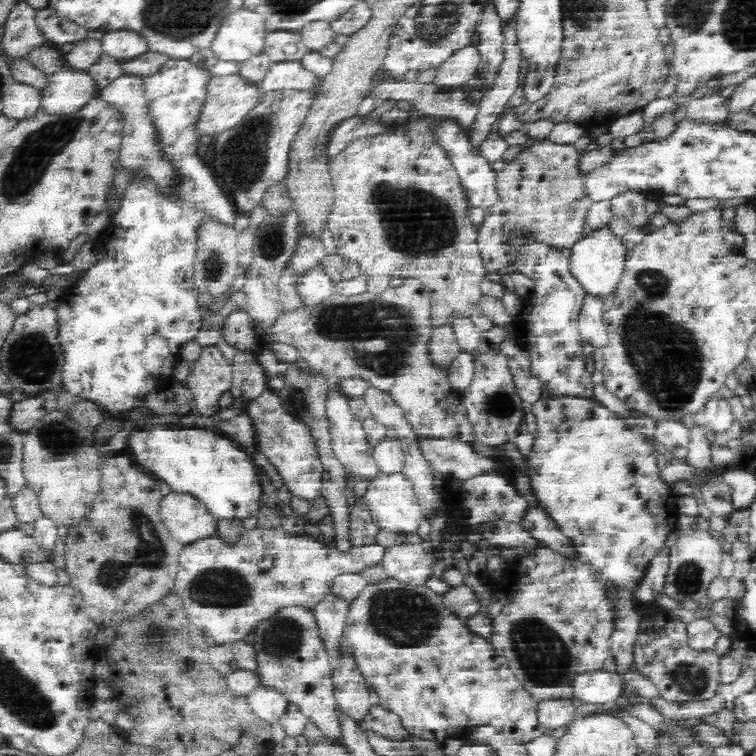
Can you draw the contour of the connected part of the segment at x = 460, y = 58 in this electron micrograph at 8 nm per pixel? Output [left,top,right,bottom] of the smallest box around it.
[434,36,481,90]

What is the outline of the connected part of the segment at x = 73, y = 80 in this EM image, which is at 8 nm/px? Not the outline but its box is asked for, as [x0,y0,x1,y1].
[39,67,94,115]

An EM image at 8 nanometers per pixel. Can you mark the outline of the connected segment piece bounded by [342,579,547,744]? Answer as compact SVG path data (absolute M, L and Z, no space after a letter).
M388 579L379 584L367 585L362 590L362 593L358 595L358 598L351 602L347 619L346 632L344 632L344 638L342 638L343 650L351 648L355 652L358 665L362 669L362 674L366 677L366 682L368 682L369 686L373 686L372 689L377 693L379 704L383 707L388 707L388 709L396 712L396 714L400 714L402 725L404 725L406 730L412 731L414 736L420 739L434 739L442 744L447 738L456 737L456 734L460 734L460 732L470 726L490 725L496 732L517 740L519 743L526 744L533 738L547 733L546 728L537 719L538 703L528 692L521 688L520 683L515 680L511 670L508 669L506 661L494 655L492 647L490 647L484 637L468 632L465 629L464 621L455 614L452 614L448 608L444 608L440 601L440 596L426 586L405 584L393 579Z

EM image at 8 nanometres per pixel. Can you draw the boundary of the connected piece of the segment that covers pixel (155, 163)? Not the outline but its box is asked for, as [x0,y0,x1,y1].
[100,76,174,189]

